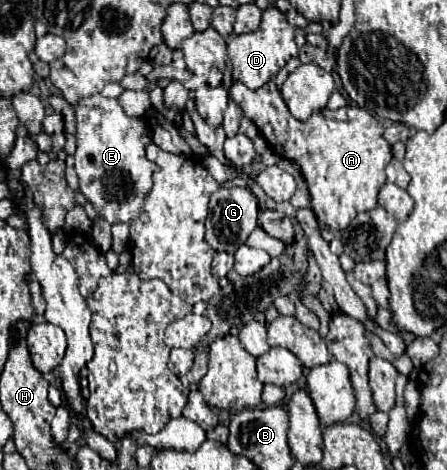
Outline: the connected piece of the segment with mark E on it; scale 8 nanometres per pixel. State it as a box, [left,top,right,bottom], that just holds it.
[75,95,159,225]

